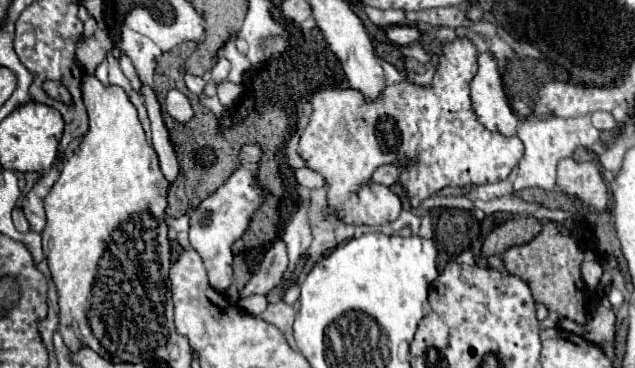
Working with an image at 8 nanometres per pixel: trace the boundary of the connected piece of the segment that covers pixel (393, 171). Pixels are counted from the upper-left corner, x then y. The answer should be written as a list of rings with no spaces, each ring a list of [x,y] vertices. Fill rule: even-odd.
[[[388,165],[386,169],[376,169],[376,171],[372,173],[372,181],[390,187],[390,185],[396,183],[400,171],[402,171],[402,165]]]

